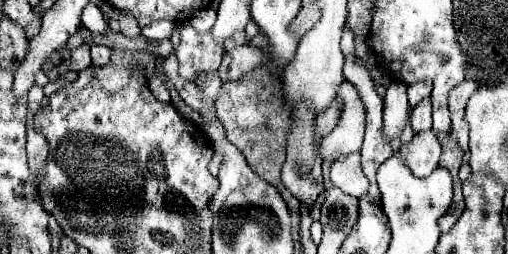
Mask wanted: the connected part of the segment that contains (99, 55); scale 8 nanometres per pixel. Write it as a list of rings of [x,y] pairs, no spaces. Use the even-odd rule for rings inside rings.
[[[95,45],[91,47],[91,59],[93,59],[93,65],[95,67],[103,67],[107,63],[111,63],[111,49],[109,47],[103,47],[103,45]]]

